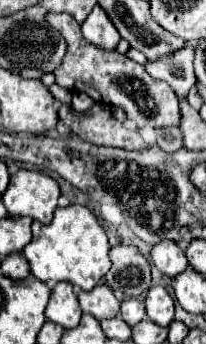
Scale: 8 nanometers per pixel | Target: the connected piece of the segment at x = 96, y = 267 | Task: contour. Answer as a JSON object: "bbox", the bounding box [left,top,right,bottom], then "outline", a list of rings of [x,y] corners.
{"bbox":[23,206,109,290],"outline":[[[67,206],[57,208],[51,224],[33,222],[33,240],[23,248],[23,254],[29,262],[31,274],[41,282],[71,282],[81,290],[91,290],[99,280],[109,272],[109,240],[95,218],[95,214],[85,206]]]}

